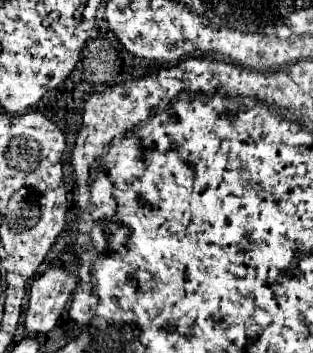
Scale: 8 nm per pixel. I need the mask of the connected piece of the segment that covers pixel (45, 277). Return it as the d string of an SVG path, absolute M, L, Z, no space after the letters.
M50 266L38 278L34 278L30 288L30 304L26 310L28 332L50 332L56 326L76 284L76 276L64 266Z

